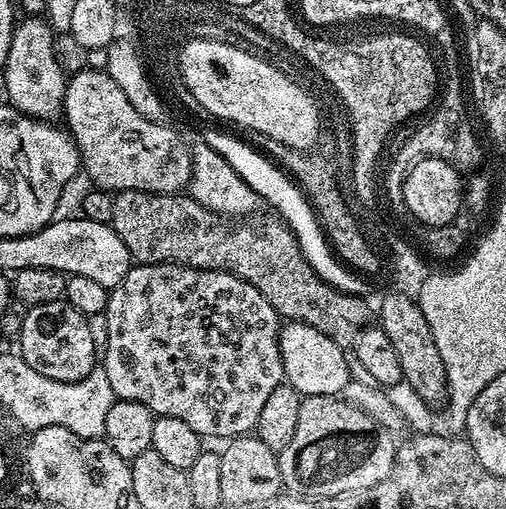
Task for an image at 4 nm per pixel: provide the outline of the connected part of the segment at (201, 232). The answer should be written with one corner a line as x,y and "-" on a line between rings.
118,191
113,195
111,225
138,264
179,263
186,267
198,267
200,271
229,271
255,285
255,289
259,289
259,293
271,301
282,320
311,325
311,329
319,329
323,337
331,337
331,341
340,347
348,348
356,343
358,333
371,323
369,299
341,292
321,279
300,251
299,241
284,220
273,213
261,214
251,214
234,222
234,227
228,227
225,224
228,222
222,216
197,203
189,193
159,195
156,191

